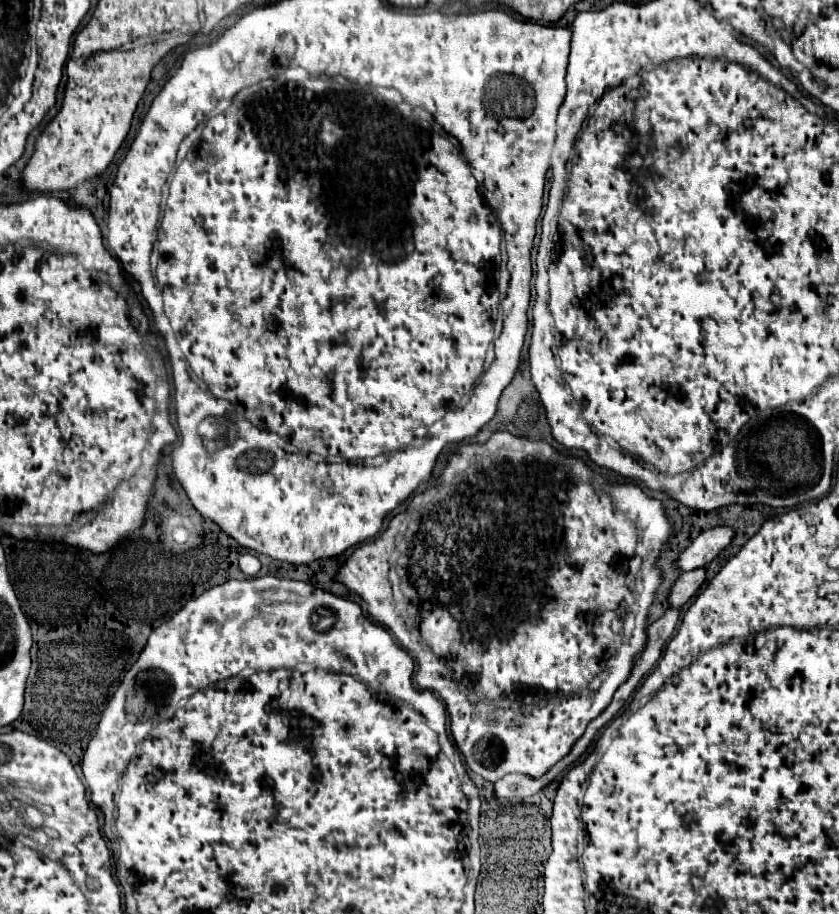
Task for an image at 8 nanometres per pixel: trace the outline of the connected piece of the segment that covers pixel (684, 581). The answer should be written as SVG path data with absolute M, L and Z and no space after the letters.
M697 568L697 570L691 570L691 572L683 572L679 576L679 580L675 582L675 586L671 588L669 604L673 608L681 608L699 590L699 586L705 580L705 574L707 574L705 568Z

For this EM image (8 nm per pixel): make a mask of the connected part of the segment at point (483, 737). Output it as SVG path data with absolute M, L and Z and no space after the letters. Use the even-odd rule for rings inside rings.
M495 432L495 434L493 434L493 436L491 436L491 438L489 438L489 440L487 440L487 444L481 444L481 446L479 446L479 444L461 444L461 446L457 446L457 448L455 448L455 450L453 450L453 452L451 452L451 454L455 454L455 468L457 468L457 466L465 466L465 468L459 468L459 470L457 470L457 472L455 472L455 470L453 470L453 466L449 466L449 468L447 468L447 472L443 472L443 474L441 474L441 476L439 476L439 478L437 478L437 480L435 480L435 484L433 484L433 488L427 488L427 490L425 490L425 492L427 492L427 494L425 494L425 492L421 492L421 494L417 494L417 496L413 496L413 500L411 500L411 502L409 502L409 508L407 508L407 510L405 510L405 512L403 512L403 514L399 514L399 526L401 526L401 528L399 528L399 532L397 532L397 528L395 528L395 526L393 526L393 524L391 524L391 526L389 526L389 528L387 528L387 532L383 532L383 534L381 534L381 536L377 536L377 538L375 538L375 540L373 540L373 542L369 542L369 544L363 544L363 546L359 546L359 548L355 548L355 552L353 552L353 554L351 554L351 556L349 556L349 558L347 558L347 560L345 560L345 564L343 564L343 566L341 566L341 568L339 568L339 572L337 572L337 574L335 574L335 580L337 580L337 582L341 582L341 584L345 584L345 586L347 586L347 588L349 588L349 590L353 590L353 592L355 592L355 594L359 594L359 596L361 596L361 598L363 598L363 600L365 600L365 602L367 602L367 612L369 612L369 614L371 614L371 618L373 618L373 620L375 620L375 622L379 622L379 624L381 624L381 626L385 626L385 628L387 628L387 630L391 630L391 632L393 632L393 634L395 634L395 638L397 638L397 640L399 640L399 642L401 642L401 644L399 644L399 646L405 646L405 648L407 648L407 650L409 650L409 648L413 648L413 640L419 640L419 642L423 642L423 644L425 644L425 646L429 646L429 648L423 648L423 644L417 644L417 646L415 646L415 648L413 648L413 650L411 650L411 656L413 656L413 660L415 660L415 664L417 664L417 674L415 674L415 682L417 682L417 686L419 686L419 688L421 688L421 690L429 690L429 692L435 692L435 694L437 694L437 696L441 696L441 698L443 698L443 702L445 702L445 706L446 706L446 707L445 707L445 709L446 709L446 712L447 712L447 714L448 714L448 716L449 716L449 718L450 718L450 722L451 722L451 726L450 726L450 729L451 729L451 734L453 734L453 740L455 740L455 744L457 744L457 748L459 748L459 750L461 750L461 754L463 754L463 756L465 756L465 764L467 764L467 768L471 768L471 770L473 770L473 772L475 772L475 774L477 774L477 776L481 776L481 778L483 778L483 780L487 780L487 782L497 782L497 780L501 780L501 778L503 778L503 776L505 776L505 774L513 774L513 772L517 772L517 774L525 774L525 776L531 776L531 778L541 778L541 776L543 776L543 774L547 774L547 772L549 772L549 770L551 770L551 766L553 766L553 764L557 764L557 762L559 762L559 760L561 760L561 758L565 758L565 756L567 756L567 754L569 754L569 752L571 752L571 748L573 748L573 744L575 744L575 742L577 742L577 740L579 740L579 738L581 738L581 736L583 736L583 732L585 732L585 728L587 728L587 726L589 726L589 722L591 722L591 720L595 720L595 718L597 718L597 716L599 716L599 712L603 712L603 710L605 710L605 708L607 708L607 706L609 706L609 704L611 704L611 698L613 698L613 694L615 694L615 690L617 690L617 688L619 688L619 686L621 686L621 684L623 684L623 682L625 682L625 680L627 680L627 678L629 678L629 674L631 674L631 670L633 670L633 668L635 668L635 662L637 662L637 660L639 660L639 656L641 656L641 652L643 652L643 648L645 648L645 644L647 644L647 614L649 614L649 608L651 608L651 606L653 606L653 604L655 604L655 600L657 600L657 590L659 590L659 586L661 586L661 580L663 580L663 570L661 570L661 568L659 568L659 566L657 566L657 560L659 560L659 556L661 556L661 552L663 552L663 548L665 548L665 546L667 546L667 542L669 542L669 540L671 540L671 536L673 536L673 528L675 528L675 526L673 526L673 522L671 522L671 518L669 518L669 514L667 514L667 510L665 510L665 504L663 504L663 502L661 502L661 500L657 500L657 498L651 498L651 496L647 496L647 494L645 494L645 492L643 492L643 490L641 490L641 488L639 488L639 486L635 486L635 484L613 484L613 486L611 486L611 488L609 488L609 492L601 492L601 490L595 490L595 488L593 488L593 486L591 486L591 484L589 484L589 482L579 482L579 480L575 480L575 478L573 478L573 476L571 476L571 470L569 470L569 474L567 474L567 472L565 472L565 458L567 458L567 462L569 462L569 456L563 456L563 454L555 454L555 458L553 458L553 448L551 448L551 446L549 446L549 444L547 444L547 442L543 442L543 440L537 440L537 442L535 442L535 454L539 454L539 456L535 456L535 454L527 454L527 452L529 452L529 450L531 450L531 448L527 448L527 442L533 442L533 440L529 440L529 438L525 438L525 436L521 436L521 438L519 438L519 436L513 436L513 434L509 434L509 432ZM435 490L449 490L449 498L447 498L447 496L445 496L445 494L441 494L441 492L435 492ZM445 500L447 500L447 502L449 502L449 512L445 512L445 510L441 510L441 508L445 508L445 506L441 506L441 504L443 504L443 502L445 502ZM443 512L445 512L445 514L449 514L449 526L447 526L447 530L445 530L445 528L443 528L443 526L437 526L437 518L441 518L441 516L439 516L439 514L443 514ZM393 550L399 550L399 552L401 552L401 560L403 560L403 562L401 562L401 560L399 560L399 562L397 562L397 574L399 574L399 592L401 592L401 596L395 596L395 592L393 592L393 586L391 586L391 584L389 584L389 580L387 580L387 572L389 572L389 558L391 558L391 554L393 554ZM631 569L634 569L634 570L638 570L638 571L640 571L640 570L641 570L641 576L643 576L643 590L642 590L642 591L641 591L641 592L638 592L638 593L637 593L637 584L635 584L635 576L633 576L633 574L631 574ZM633 608L634 608L634 615L635 615L635 628L633 628L633 630L631 630L631 632L625 632L625 622L627 622L627 620L631 620L631 618L629 618L629 614L631 614L631 612L633 612ZM437 620L445 620L445 622L447 622L447 624L449 624L449 620L451 620L451 622L453 622L453 620L457 620L457 628L455 628L455 630L451 630L451 632L449 632L449 630L447 630L447 632L445 632L445 628L443 628L443 630L441 630L441 632L439 632L439 630L437 630L437 628L435 628L435 630L433 630L433 632L431 632L431 630L429 630L429 628L431 628L431 622L435 622L435 624L433 624L433 626L439 626L439 624L437 624ZM433 644L437 644L437 646L441 646L441 644L443 644L443 646L447 646L447 648L449 648L449 650L447 650L447 652L445 652L445 650L437 650L437 648L433 648L433 650L431 650L431 646L433 646Z

